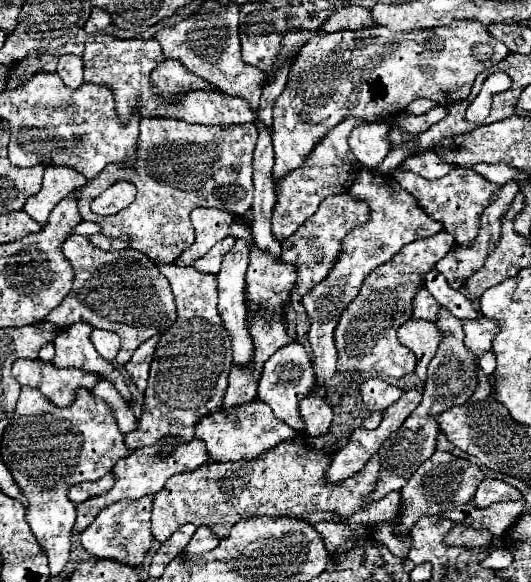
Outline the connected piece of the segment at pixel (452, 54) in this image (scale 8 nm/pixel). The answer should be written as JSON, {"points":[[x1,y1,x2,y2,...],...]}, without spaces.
{"points":[[454,20,448,26,406,32,370,26,312,36,294,58,286,88,274,104,274,182,296,170,322,136,348,116,366,122,384,122,422,96,440,106,464,100,470,94,476,74,488,64,474,56,474,44,492,46,494,54,488,60,492,64,510,54,486,26,474,20]]}

